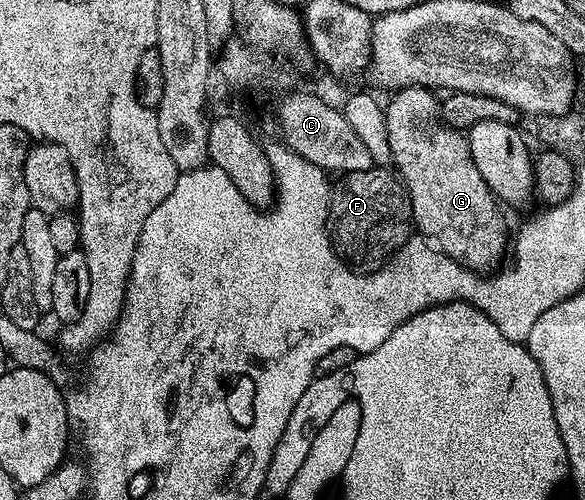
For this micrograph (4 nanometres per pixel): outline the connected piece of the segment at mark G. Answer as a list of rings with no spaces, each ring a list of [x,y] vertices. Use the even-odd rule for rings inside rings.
[[[398,88],[390,96],[393,97],[390,98],[389,104],[387,100],[384,110],[387,142],[391,142],[393,155],[391,164],[409,191],[416,231],[464,268],[482,274],[496,269],[506,259],[511,236],[510,233],[505,233],[505,220],[501,217],[502,205],[487,186],[487,182],[483,182],[483,174],[479,174],[475,167],[475,158],[471,158],[468,135],[462,129],[452,128],[441,119],[441,105],[430,89]]]

